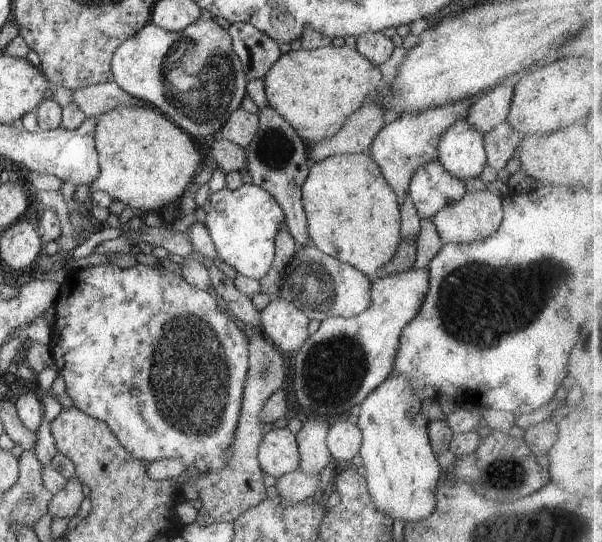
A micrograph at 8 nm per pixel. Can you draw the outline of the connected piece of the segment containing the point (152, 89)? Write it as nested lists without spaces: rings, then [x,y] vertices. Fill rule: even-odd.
[[[196,20],[178,32],[167,31],[152,22],[146,23],[134,36],[125,40],[114,52],[111,60],[113,81],[128,94],[152,105],[174,121],[198,142],[206,136],[218,135],[232,112],[247,98],[247,80],[243,64],[235,55],[228,31],[214,20]]]

